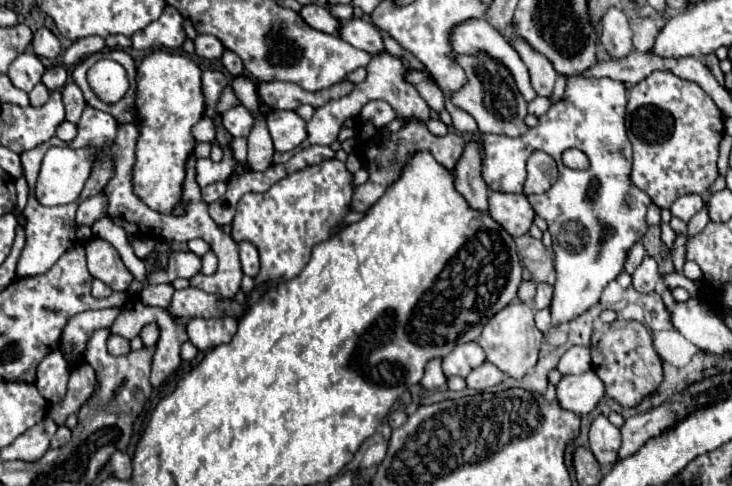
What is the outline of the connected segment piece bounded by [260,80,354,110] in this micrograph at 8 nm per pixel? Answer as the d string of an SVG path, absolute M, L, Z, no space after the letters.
M348 80L334 84L332 88L322 90L322 92L306 92L290 82L262 82L260 96L274 110L296 110L300 104L312 104L314 108L318 108L326 104L328 100L346 96L350 88L354 88L354 84Z

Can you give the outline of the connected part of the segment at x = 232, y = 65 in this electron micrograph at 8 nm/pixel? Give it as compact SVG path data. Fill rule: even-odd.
M230 50L224 52L222 62L224 62L226 70L228 70L232 76L244 76L244 74L246 74L246 72L244 72L244 64L242 64L242 60L240 60L234 52L230 52Z

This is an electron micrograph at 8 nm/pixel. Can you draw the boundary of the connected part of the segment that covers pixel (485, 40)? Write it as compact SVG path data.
M470 18L466 22L456 24L450 32L450 46L454 52L462 52L462 54L480 52L480 50L490 52L494 60L502 60L502 64L510 68L524 100L532 102L536 98L536 92L530 84L528 68L520 60L518 52L514 52L510 42L496 28L492 28L486 22L486 18Z

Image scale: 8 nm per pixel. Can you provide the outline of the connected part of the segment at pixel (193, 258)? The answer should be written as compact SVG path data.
M174 252L170 256L168 268L166 270L154 270L148 274L148 282L152 284L170 284L176 278L192 278L194 274L198 274L202 268L202 262L196 254L192 252Z

